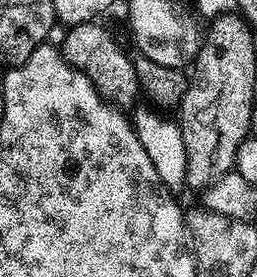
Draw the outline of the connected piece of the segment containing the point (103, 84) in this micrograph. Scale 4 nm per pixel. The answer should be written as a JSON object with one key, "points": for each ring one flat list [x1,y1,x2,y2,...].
{"points":[[101,22,75,23,69,28,70,31,60,42,62,56,68,60,77,71,84,73,88,81,102,95,102,98,113,103,119,109,130,109,139,102,138,93,140,86,134,68,134,60,126,51,110,36,106,27,101,27]]}

